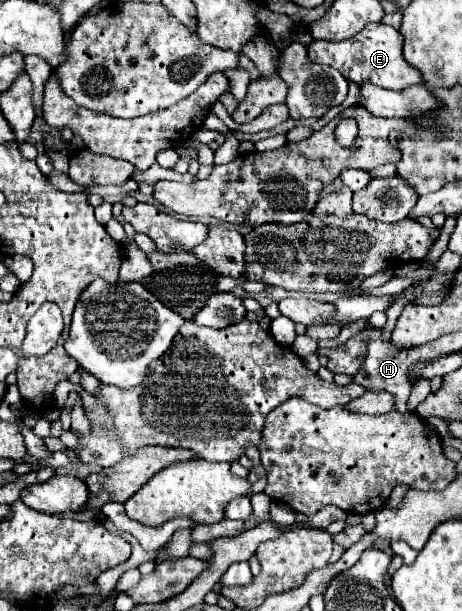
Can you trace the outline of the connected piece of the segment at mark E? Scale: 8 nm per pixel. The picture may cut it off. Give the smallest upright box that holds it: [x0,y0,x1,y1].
[308,22,424,90]

